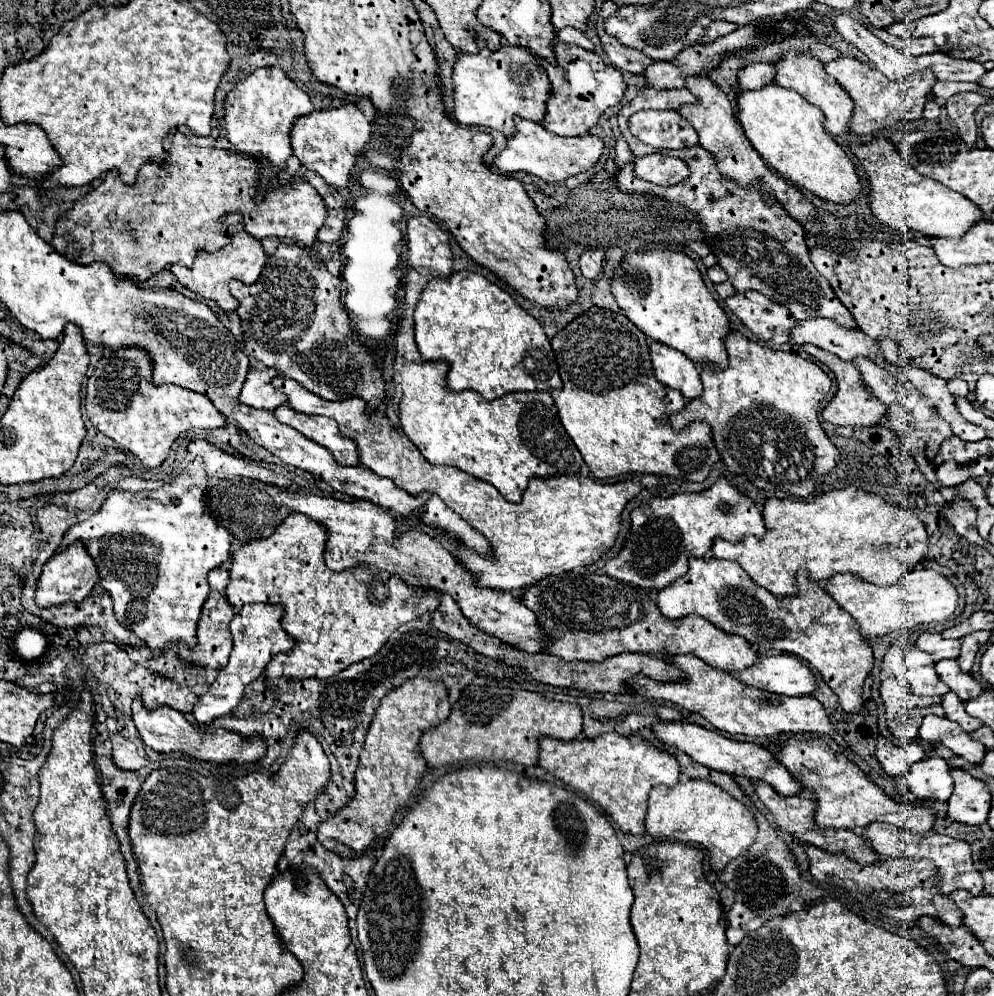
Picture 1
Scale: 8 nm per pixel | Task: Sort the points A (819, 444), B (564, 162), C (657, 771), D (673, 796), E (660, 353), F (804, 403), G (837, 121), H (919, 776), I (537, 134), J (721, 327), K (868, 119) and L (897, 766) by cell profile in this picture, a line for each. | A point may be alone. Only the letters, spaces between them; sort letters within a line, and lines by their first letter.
A F
B I
C
D
E
G
H
J
K
L

